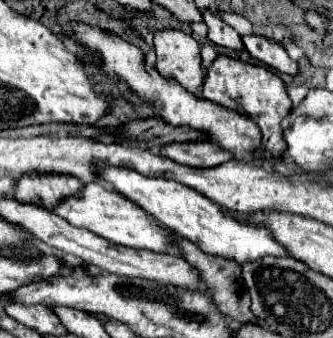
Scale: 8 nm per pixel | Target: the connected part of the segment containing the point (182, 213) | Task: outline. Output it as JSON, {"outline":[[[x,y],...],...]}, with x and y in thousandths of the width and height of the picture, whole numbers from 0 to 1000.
{"outline":[[[342,491],[300,497],[294,527],[318,533],[354,574],[366,574],[372,586],[414,604],[438,633],[450,633],[462,651],[474,651],[474,663],[486,663],[492,675],[511,675],[529,692],[541,692],[547,704],[565,704],[571,716],[595,722],[607,734],[607,746],[619,746],[619,751],[673,757],[673,763],[709,769],[715,781],[781,769],[793,757],[865,757],[859,740],[817,704],[805,675],[751,669],[751,663],[709,651],[709,639],[697,639],[697,627],[673,627],[673,615],[661,615],[637,592],[625,592],[619,580],[595,574],[589,562],[577,562],[529,533],[450,527],[450,521],[438,527],[438,521],[414,515],[408,503],[342,497]]]}

